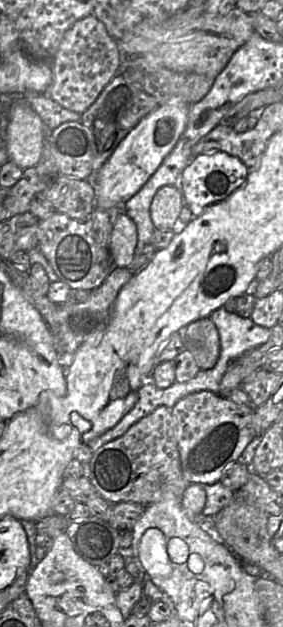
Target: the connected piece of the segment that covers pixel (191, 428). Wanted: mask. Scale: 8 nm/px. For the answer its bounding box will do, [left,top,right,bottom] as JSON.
[172,390,262,485]

